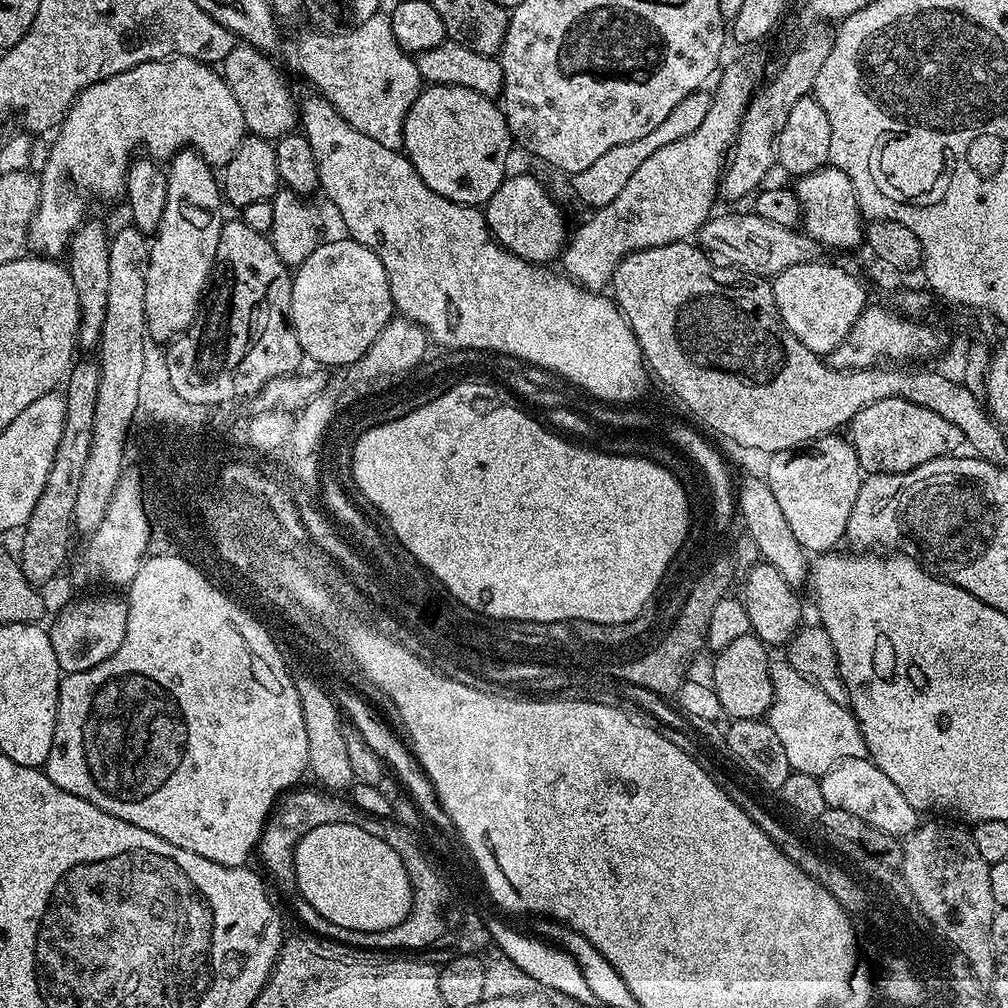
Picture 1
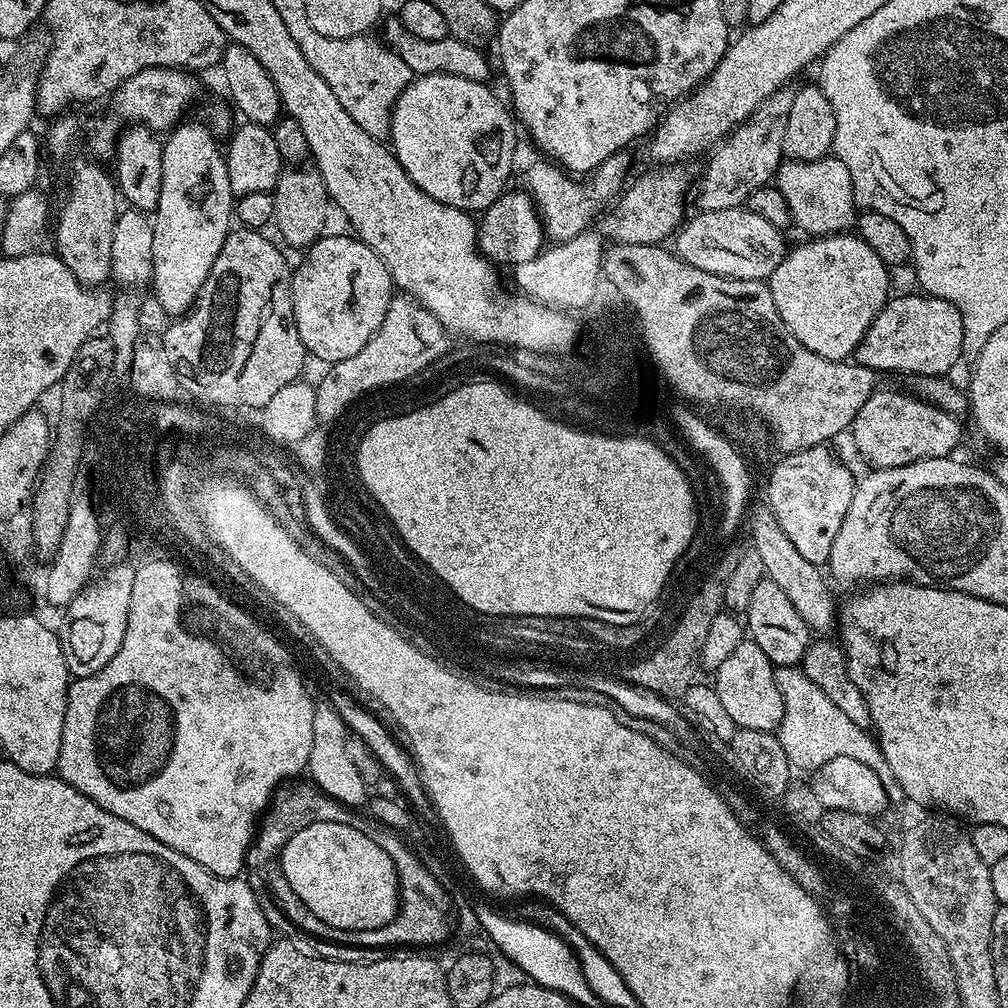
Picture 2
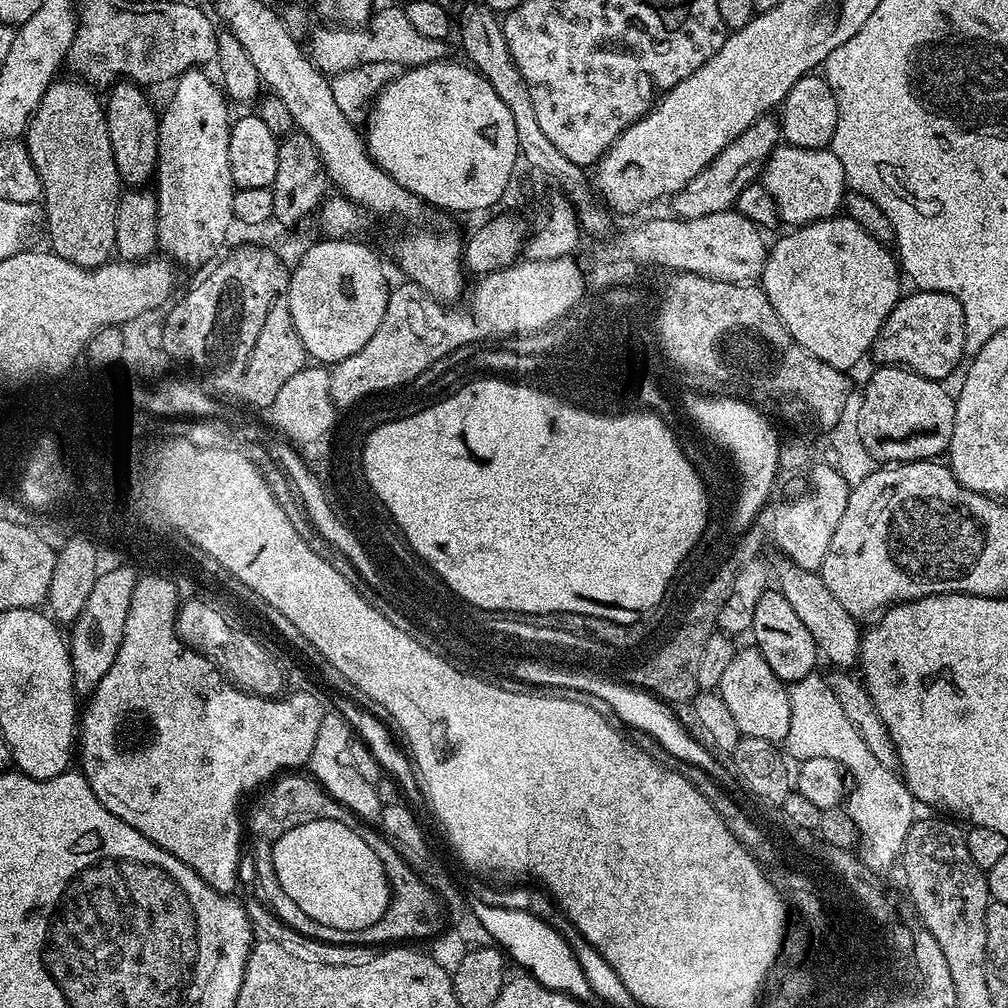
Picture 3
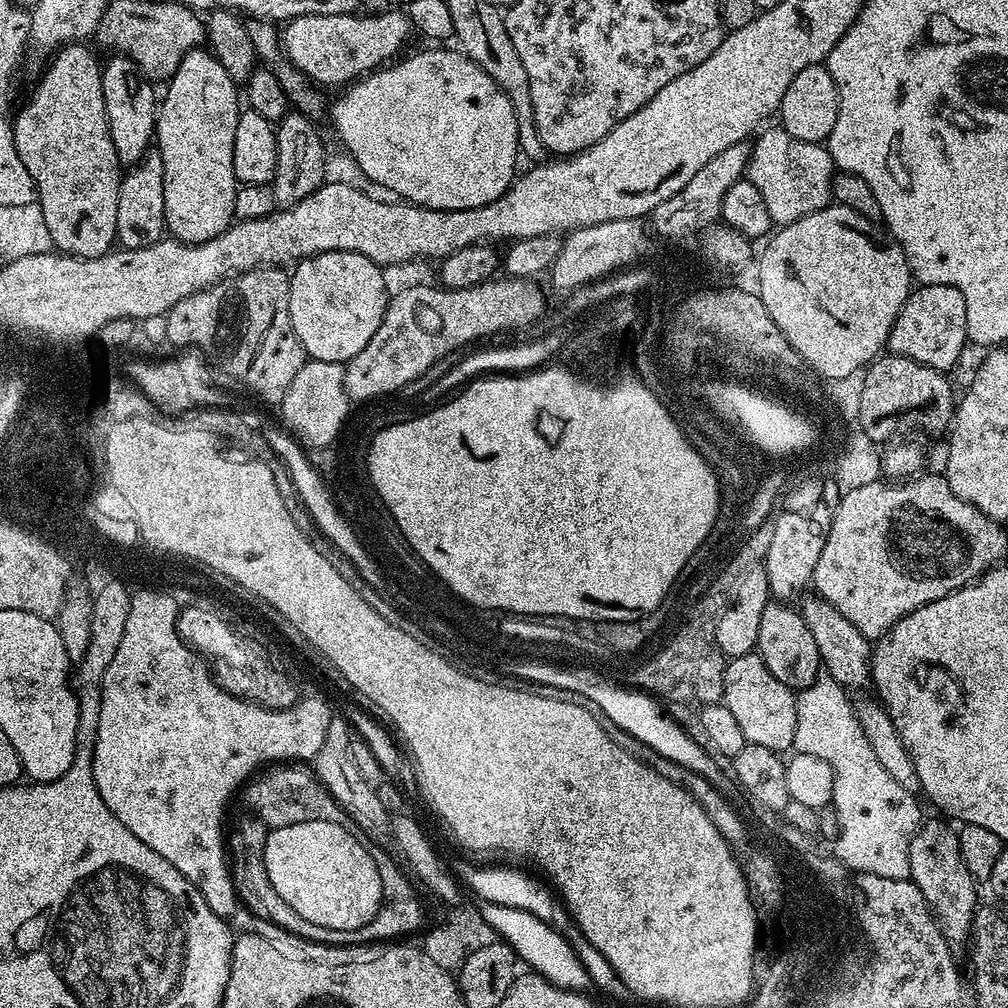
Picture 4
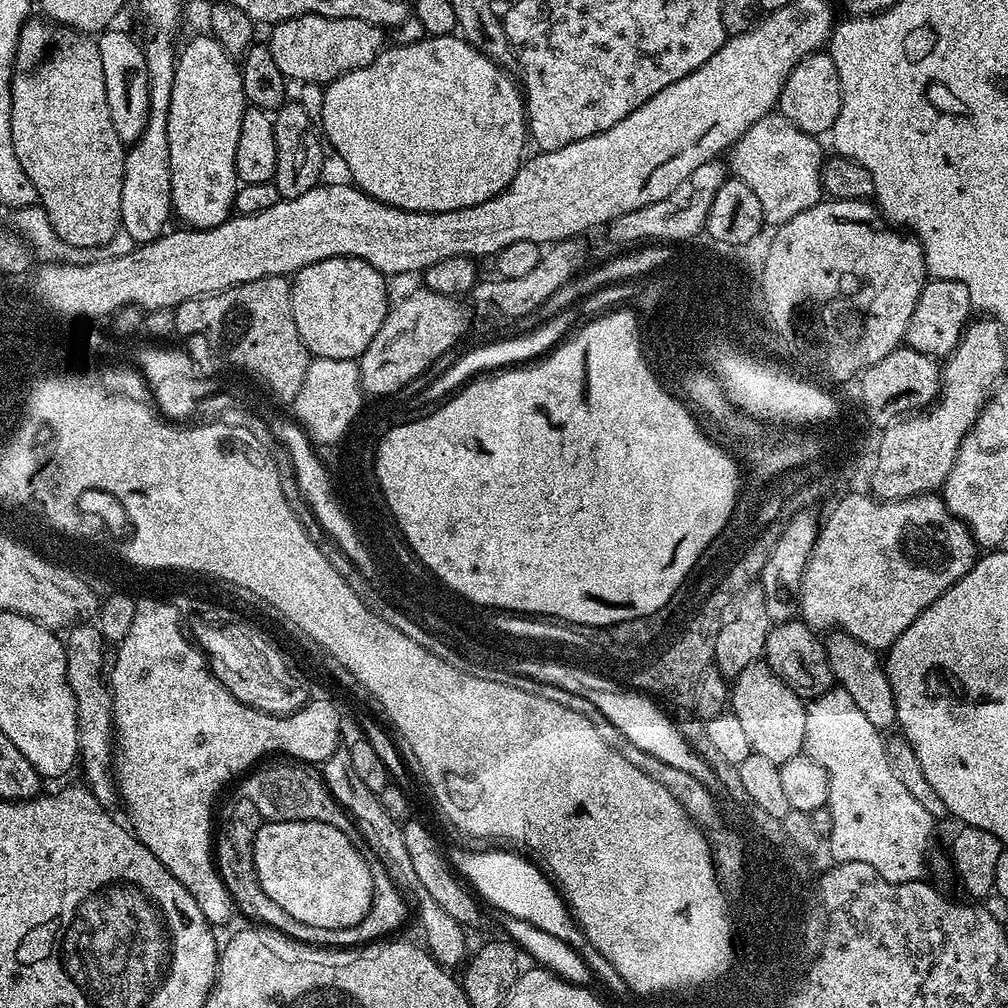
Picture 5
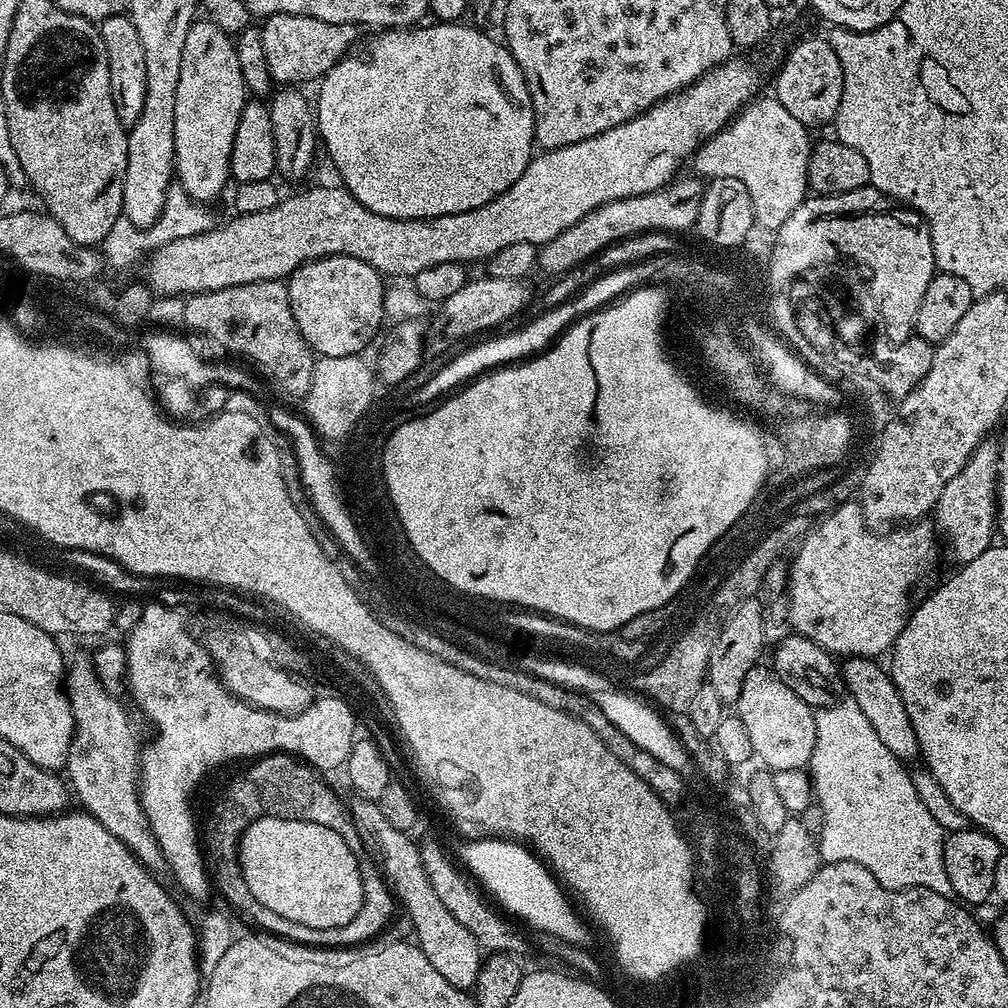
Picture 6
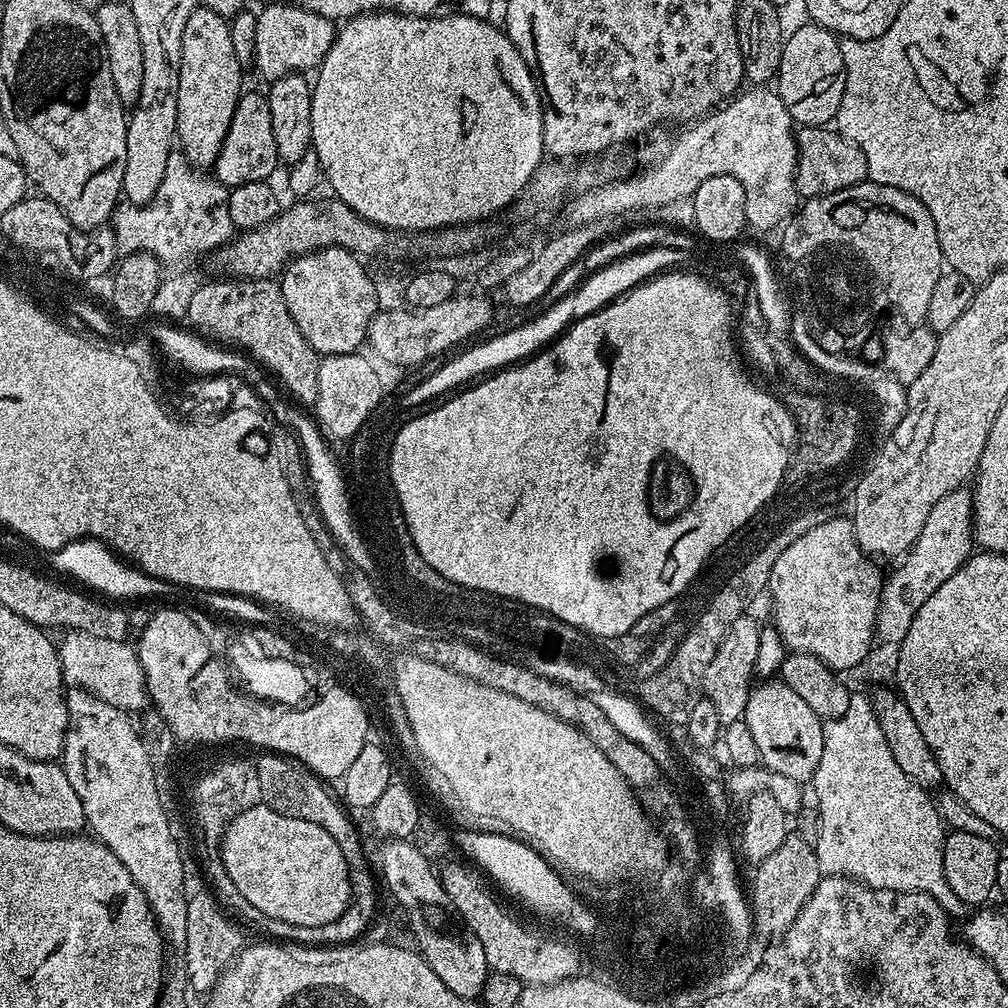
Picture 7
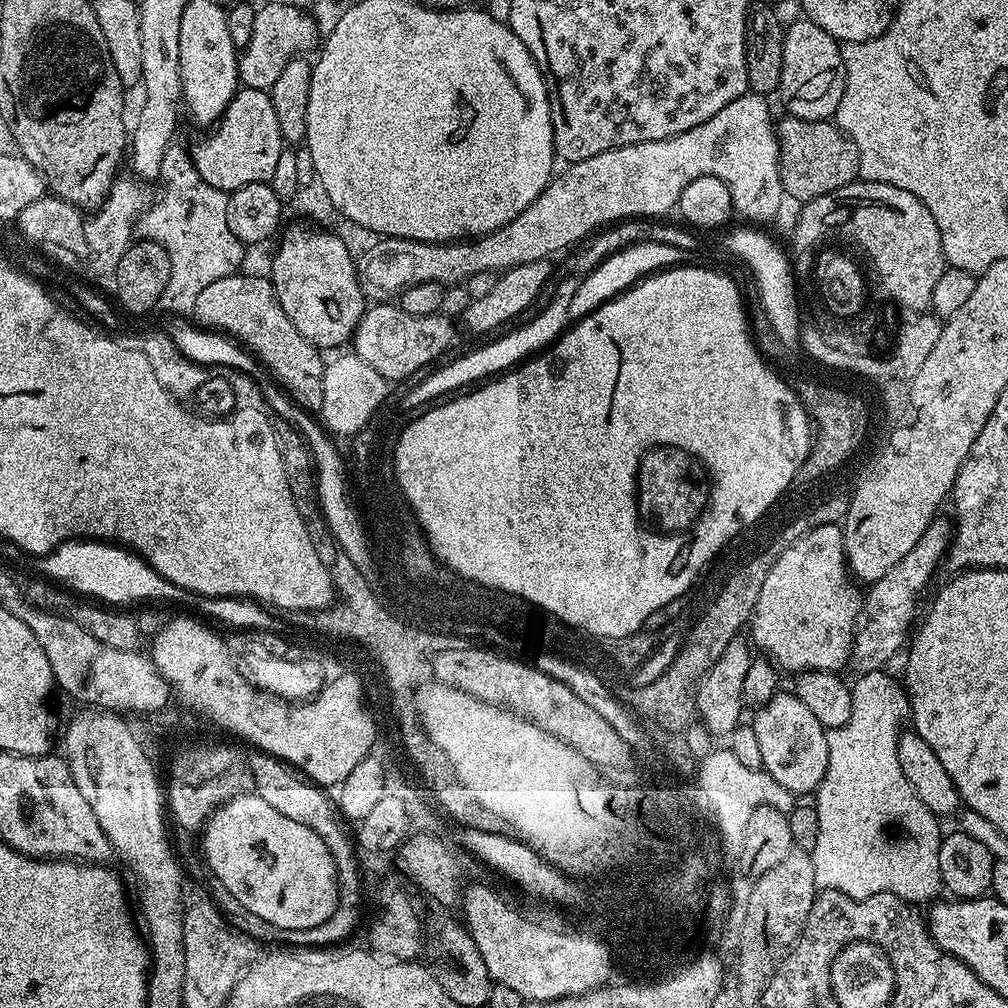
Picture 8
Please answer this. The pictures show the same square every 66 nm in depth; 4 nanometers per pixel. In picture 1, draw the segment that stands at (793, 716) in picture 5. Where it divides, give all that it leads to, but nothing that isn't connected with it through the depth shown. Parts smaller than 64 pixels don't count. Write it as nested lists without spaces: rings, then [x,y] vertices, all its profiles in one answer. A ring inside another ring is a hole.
[[[749,634],[734,638],[730,646],[715,653],[716,661],[712,664],[710,683],[718,694],[718,702],[722,702],[732,720],[758,720],[767,717],[768,708],[774,699],[768,652],[769,649],[755,634]]]

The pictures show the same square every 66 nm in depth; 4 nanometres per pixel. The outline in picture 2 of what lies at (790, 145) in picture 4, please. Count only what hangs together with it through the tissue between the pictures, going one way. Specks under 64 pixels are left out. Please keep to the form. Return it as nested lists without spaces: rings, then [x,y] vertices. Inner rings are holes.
[[[829,154],[814,162],[785,159],[776,171],[774,186],[790,206],[792,224],[808,232],[804,234],[809,237],[844,234],[853,227],[858,205],[850,182],[850,170],[846,170],[835,155]]]

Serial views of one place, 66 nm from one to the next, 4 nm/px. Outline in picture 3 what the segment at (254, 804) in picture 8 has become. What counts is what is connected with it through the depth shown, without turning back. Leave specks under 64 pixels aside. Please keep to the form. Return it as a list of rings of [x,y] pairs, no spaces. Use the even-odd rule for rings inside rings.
[[[319,820],[306,822],[306,826],[294,826],[294,830],[286,830],[282,838],[272,844],[274,860],[273,874],[278,885],[295,901],[298,910],[302,910],[322,926],[334,927],[343,932],[353,932],[374,926],[386,914],[388,902],[392,899],[392,890],[388,886],[388,875],[371,846],[365,842],[359,832],[350,826],[342,826],[342,822]]]

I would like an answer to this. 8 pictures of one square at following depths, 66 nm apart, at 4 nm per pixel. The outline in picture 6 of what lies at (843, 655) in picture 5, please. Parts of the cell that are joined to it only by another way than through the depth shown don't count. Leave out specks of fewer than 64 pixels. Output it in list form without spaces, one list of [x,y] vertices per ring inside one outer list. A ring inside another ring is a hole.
[[[849,656],[843,661],[842,679],[847,695],[858,702],[858,710],[862,710],[863,716],[870,721],[874,734],[878,734],[878,739],[885,744],[886,750],[890,750],[890,754],[894,754],[894,758],[901,762],[917,759],[920,747],[914,726],[910,722],[910,714],[906,714],[906,706],[902,706],[902,698],[891,675],[885,669],[883,672],[876,664],[879,663],[875,659],[866,656]]]

